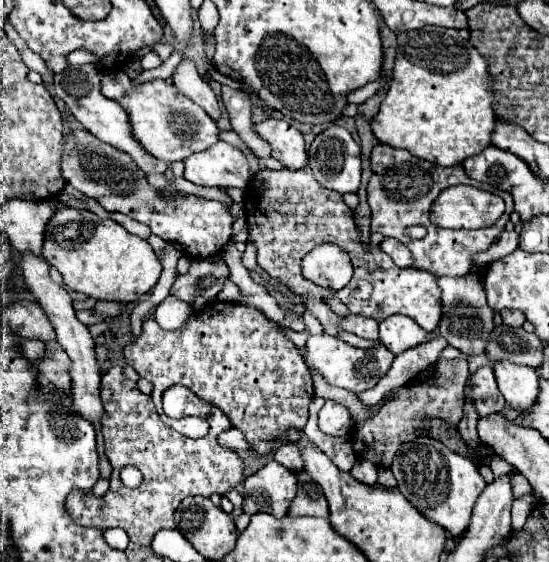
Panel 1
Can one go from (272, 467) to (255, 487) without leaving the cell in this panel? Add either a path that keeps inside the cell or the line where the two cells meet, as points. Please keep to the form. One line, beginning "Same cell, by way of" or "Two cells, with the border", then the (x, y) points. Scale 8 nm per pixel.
Same cell, by way of (267, 480)

